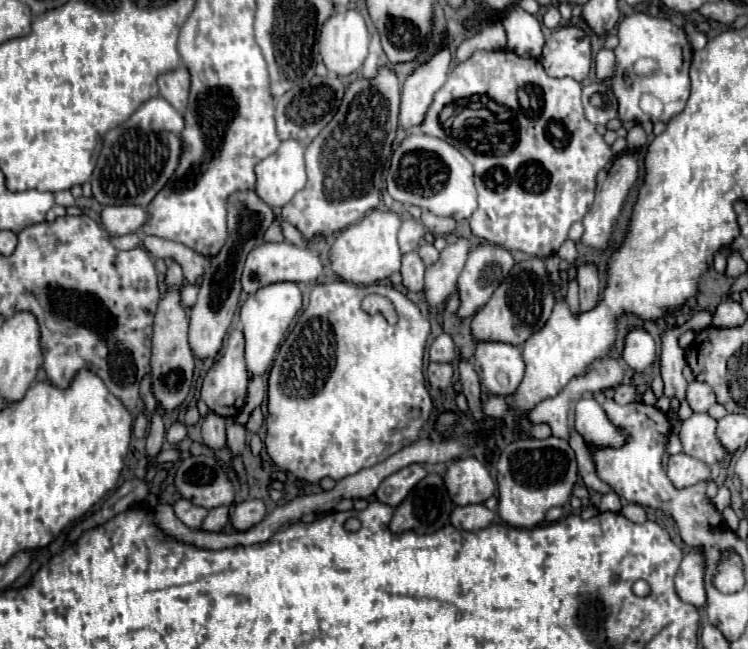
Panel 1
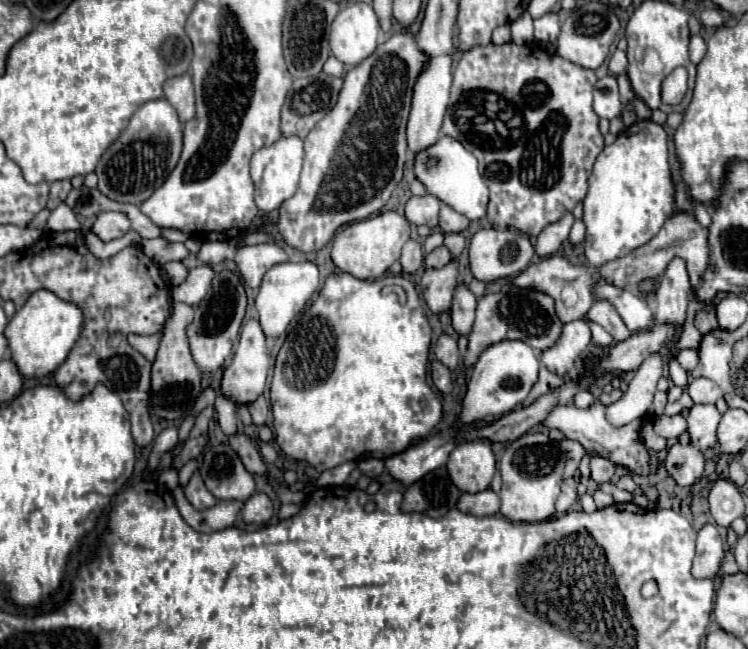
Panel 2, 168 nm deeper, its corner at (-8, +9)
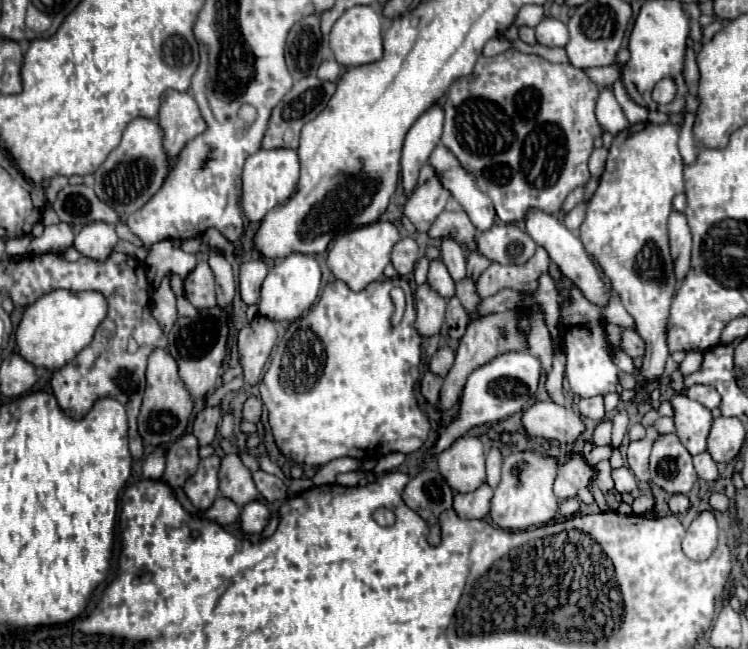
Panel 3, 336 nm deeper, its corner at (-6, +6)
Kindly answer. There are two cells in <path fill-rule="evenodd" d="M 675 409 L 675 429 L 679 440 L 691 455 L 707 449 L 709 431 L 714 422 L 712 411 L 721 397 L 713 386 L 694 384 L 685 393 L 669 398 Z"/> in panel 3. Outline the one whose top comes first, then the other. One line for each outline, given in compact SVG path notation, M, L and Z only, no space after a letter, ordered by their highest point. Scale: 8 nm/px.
M694 384L694 386L687 388L685 393L687 398L696 400L709 410L713 411L714 408L718 408L720 405L721 397L719 397L717 390L713 386Z
M686 393L673 394L669 401L675 409L674 426L683 446L691 455L705 451L709 431L714 422L712 410L687 398Z

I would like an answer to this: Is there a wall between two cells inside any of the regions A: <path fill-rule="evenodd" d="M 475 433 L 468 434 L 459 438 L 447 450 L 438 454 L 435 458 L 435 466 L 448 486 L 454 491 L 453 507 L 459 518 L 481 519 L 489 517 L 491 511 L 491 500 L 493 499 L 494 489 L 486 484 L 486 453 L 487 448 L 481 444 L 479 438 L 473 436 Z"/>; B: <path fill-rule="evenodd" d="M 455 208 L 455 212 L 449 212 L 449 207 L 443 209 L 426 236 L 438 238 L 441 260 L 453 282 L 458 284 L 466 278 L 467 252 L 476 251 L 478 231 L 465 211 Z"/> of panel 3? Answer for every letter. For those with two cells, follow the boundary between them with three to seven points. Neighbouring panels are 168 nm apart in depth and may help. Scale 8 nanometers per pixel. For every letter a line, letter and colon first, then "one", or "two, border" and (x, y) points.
A: two, border (485, 483), (482, 483), (473, 491), (457, 492), (455, 494)
B: two, border (439, 240), (442, 238), (454, 238), (467, 251)

